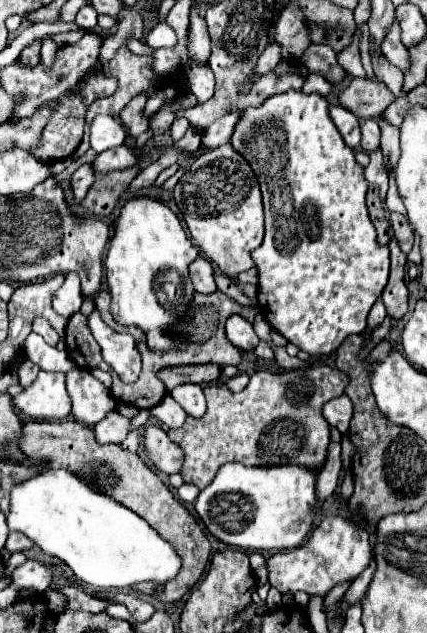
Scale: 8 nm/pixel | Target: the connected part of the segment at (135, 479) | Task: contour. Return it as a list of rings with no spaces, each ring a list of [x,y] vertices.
[[[30,421],[22,425],[22,433],[18,437],[20,449],[24,455],[28,455],[34,463],[48,461],[48,467],[52,469],[68,469],[76,475],[80,475],[86,483],[90,483],[94,489],[110,495],[112,499],[120,501],[128,509],[132,509],[136,515],[140,515],[152,529],[160,533],[166,541],[170,541],[172,547],[180,553],[182,569],[172,579],[166,581],[162,587],[152,583],[140,583],[132,585],[132,591],[142,595],[156,595],[164,603],[176,603],[186,595],[194,583],[204,573],[208,559],[210,559],[210,543],[200,531],[200,525],[196,519],[180,505],[180,501],[172,495],[172,491],[162,483],[156,471],[152,471],[138,453],[124,451],[120,445],[98,445],[94,439],[94,431],[82,423],[76,421],[62,421],[62,423],[50,423],[50,421]]]

